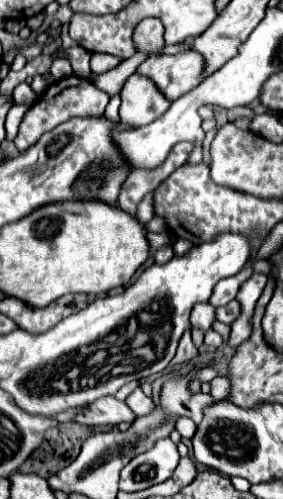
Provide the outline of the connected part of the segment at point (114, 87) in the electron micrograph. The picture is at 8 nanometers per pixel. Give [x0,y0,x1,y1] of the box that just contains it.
[90,53,150,97]

